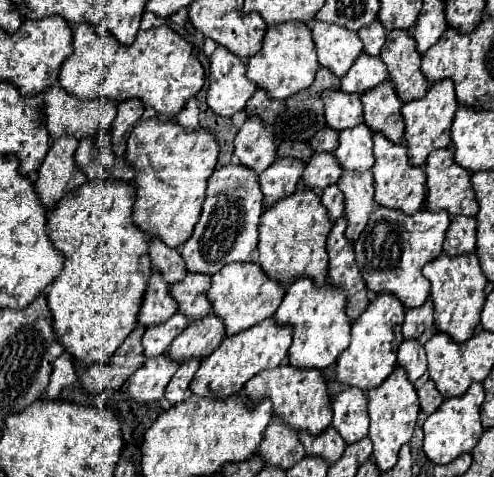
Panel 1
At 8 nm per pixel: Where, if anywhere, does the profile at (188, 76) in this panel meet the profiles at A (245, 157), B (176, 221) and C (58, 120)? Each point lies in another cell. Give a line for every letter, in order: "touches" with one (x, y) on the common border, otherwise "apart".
A: apart
B: touches (166, 115)
C: touches (83, 97)

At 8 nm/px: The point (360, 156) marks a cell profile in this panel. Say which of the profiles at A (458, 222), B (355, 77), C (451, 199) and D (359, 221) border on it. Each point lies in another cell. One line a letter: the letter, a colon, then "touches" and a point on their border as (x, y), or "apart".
A: apart
B: apart
C: apart
D: touches (358, 170)

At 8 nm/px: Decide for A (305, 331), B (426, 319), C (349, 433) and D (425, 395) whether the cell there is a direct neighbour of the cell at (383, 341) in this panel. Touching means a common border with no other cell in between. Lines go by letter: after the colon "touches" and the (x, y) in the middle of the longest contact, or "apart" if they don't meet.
A: touches (349, 341)
B: touches (402, 324)
C: touches (358, 387)
D: apart

